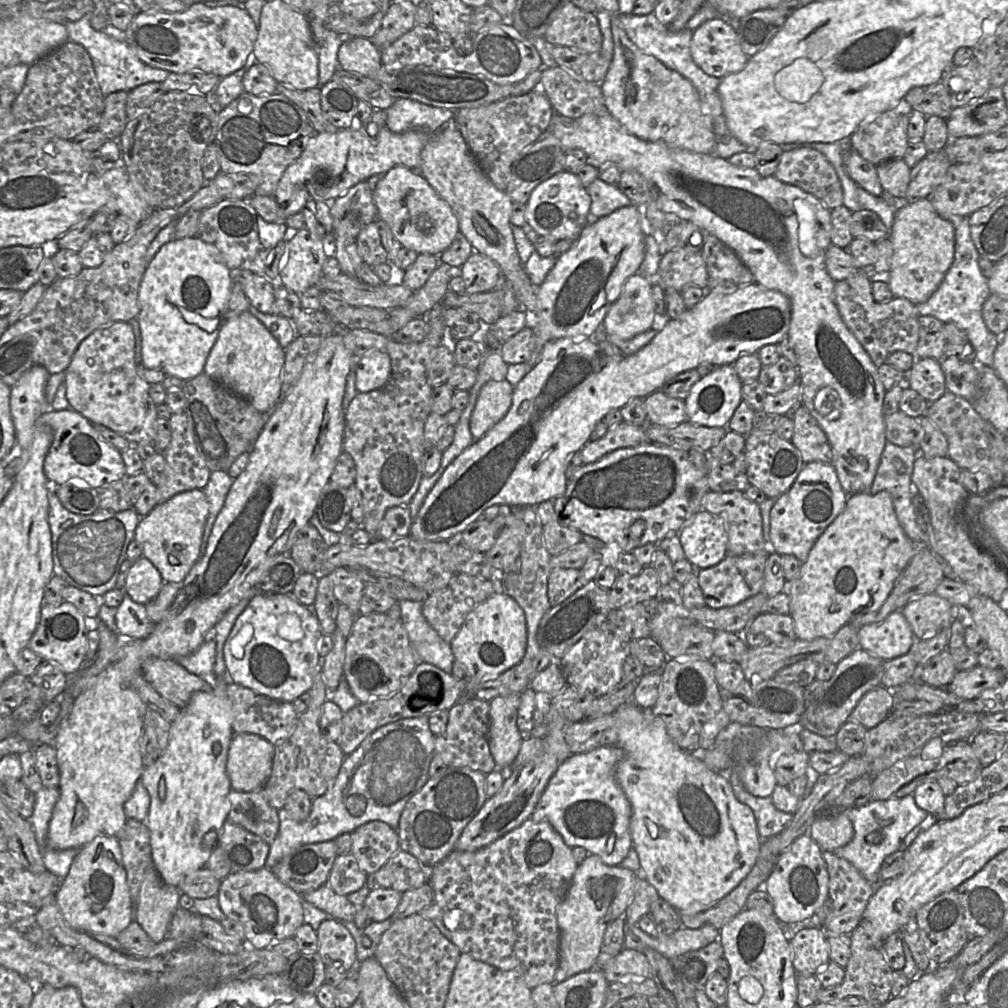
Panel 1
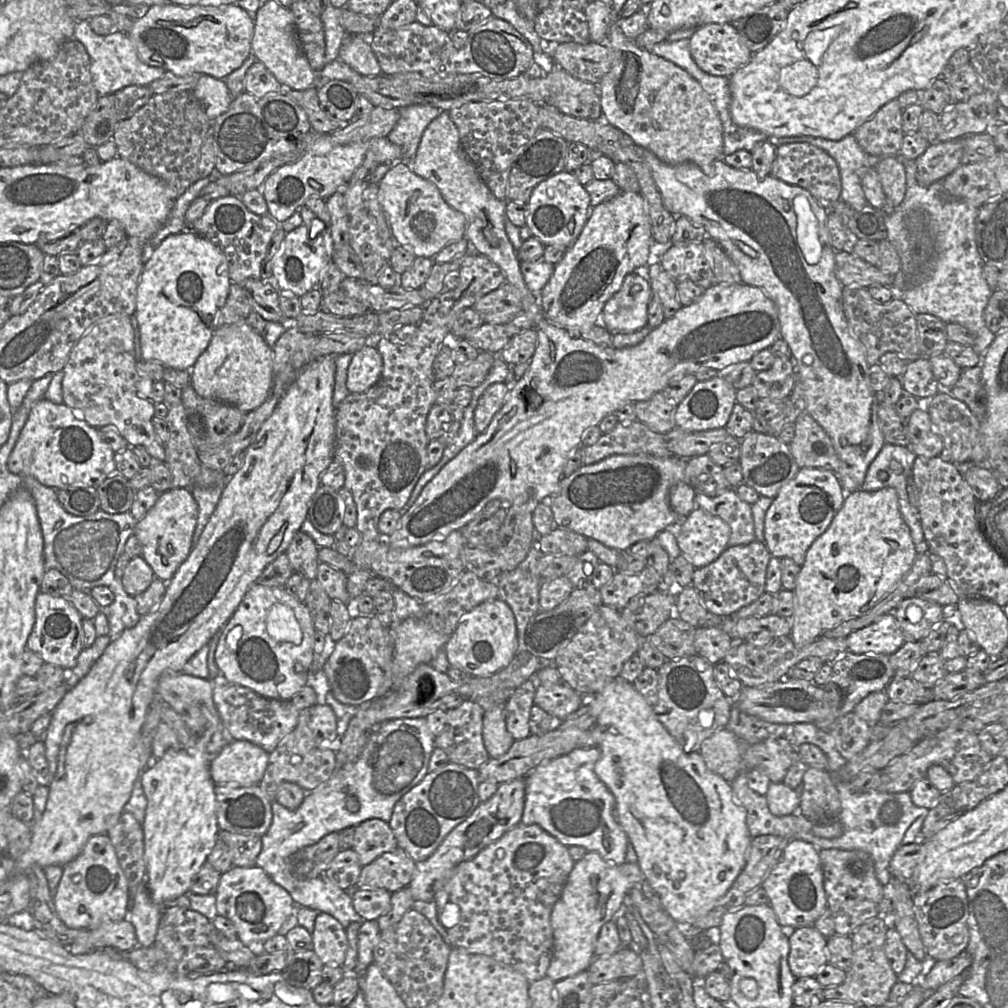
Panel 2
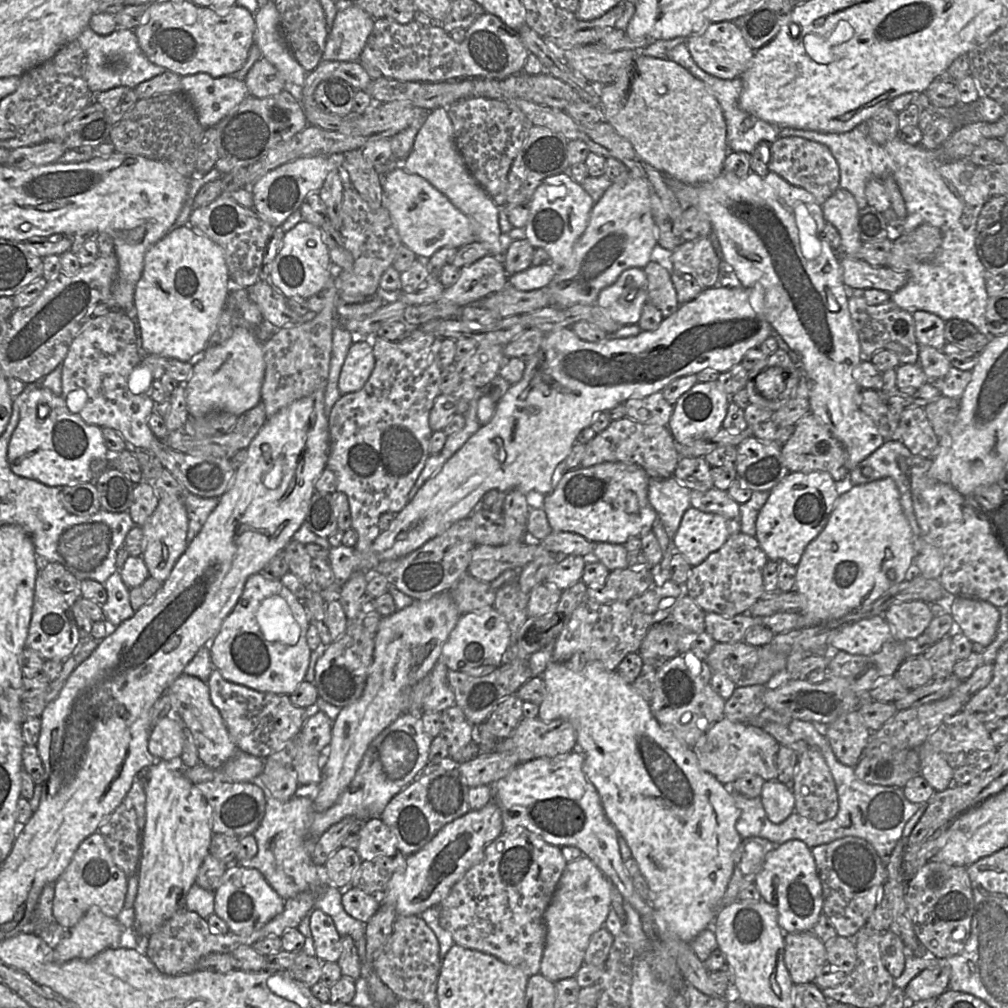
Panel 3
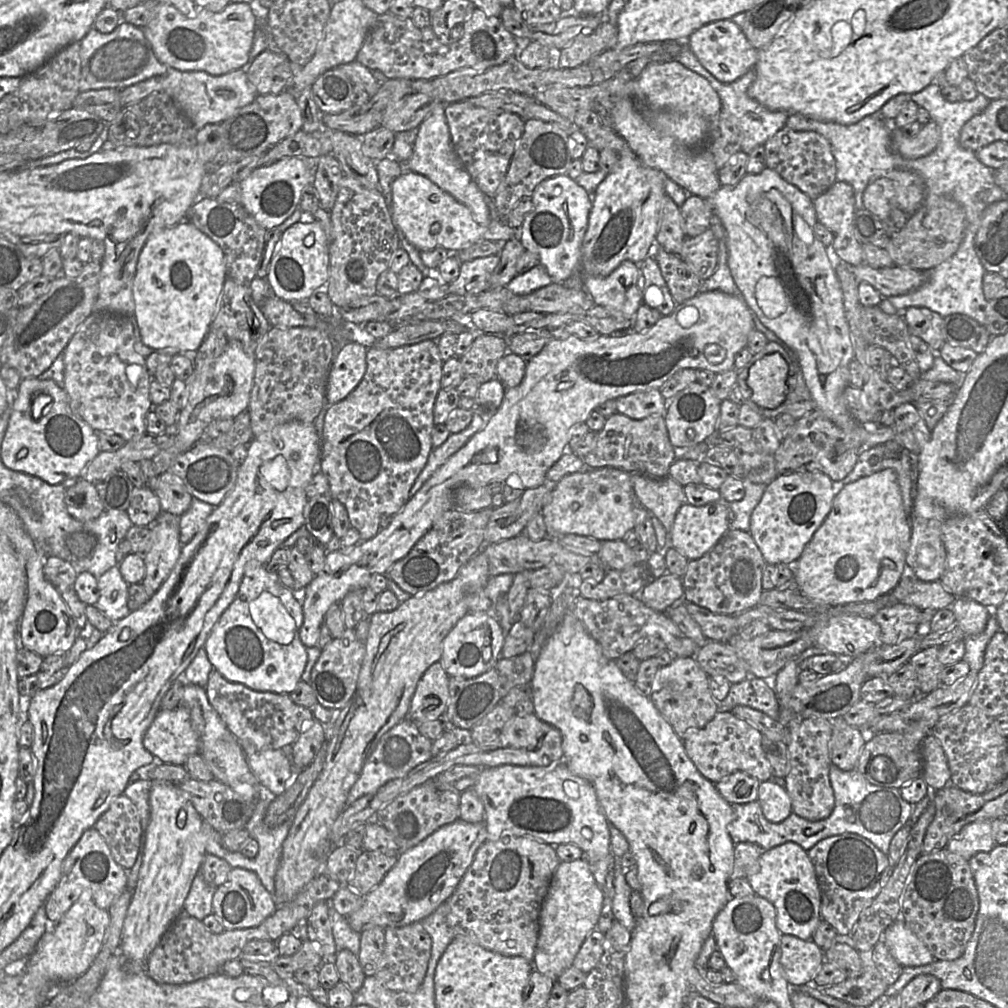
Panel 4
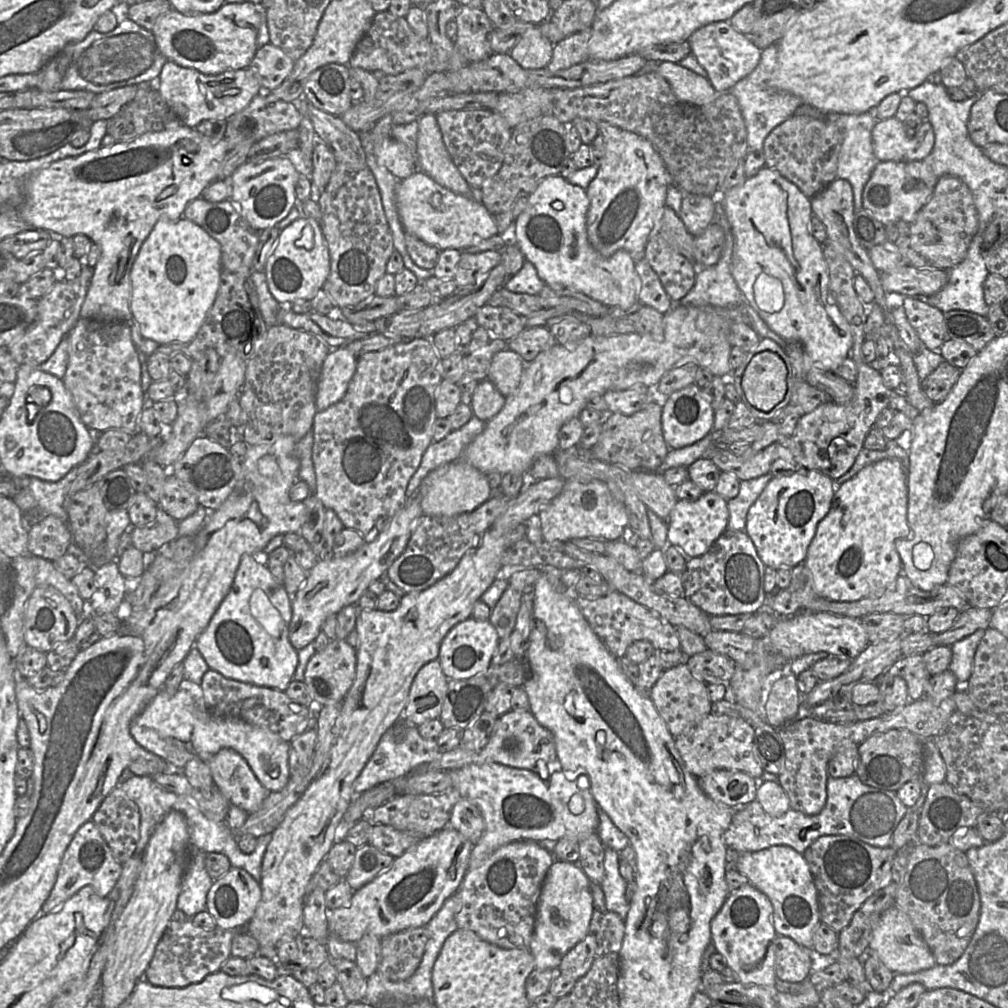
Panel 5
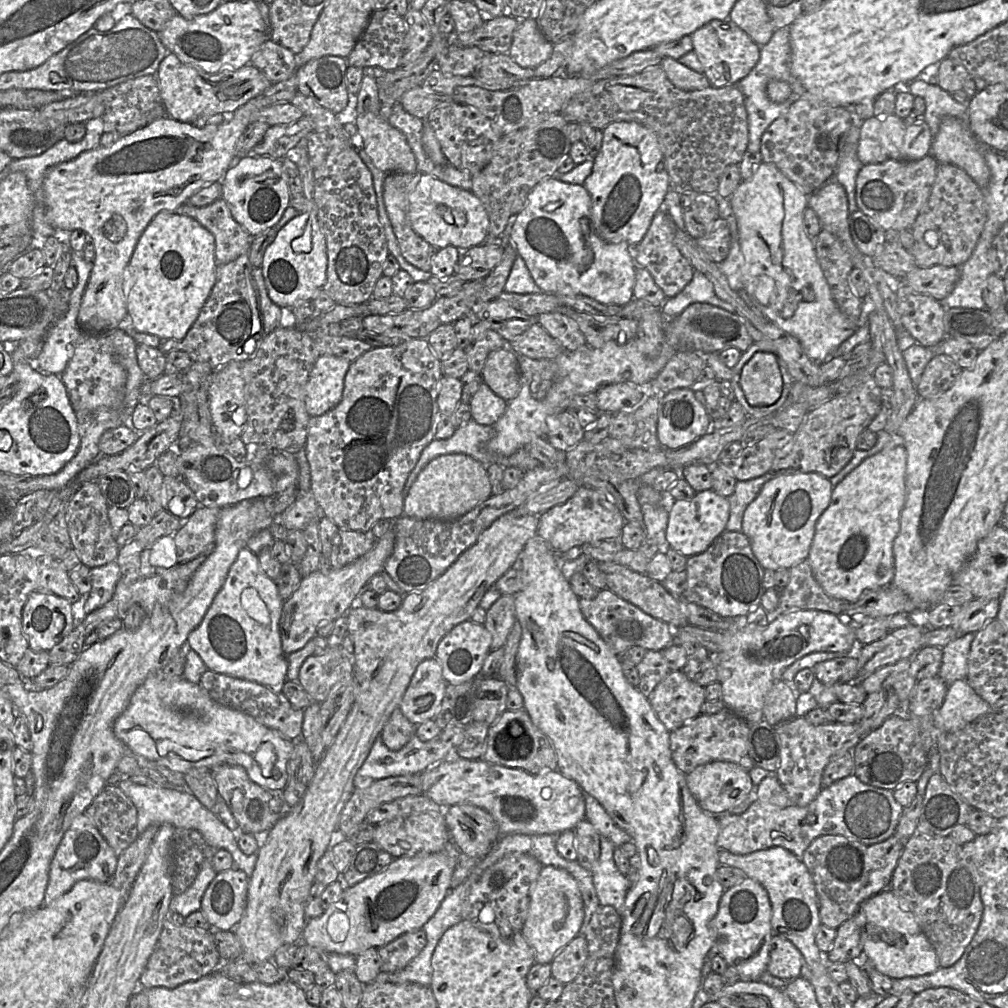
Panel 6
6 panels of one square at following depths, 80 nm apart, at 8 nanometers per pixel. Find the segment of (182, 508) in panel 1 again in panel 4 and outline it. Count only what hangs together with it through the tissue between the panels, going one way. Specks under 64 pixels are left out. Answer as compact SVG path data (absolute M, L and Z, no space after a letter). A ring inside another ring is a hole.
M161 512L150 526L152 546L143 557L145 576L141 581L149 596L153 596L168 577L182 550L179 520L179 516Z

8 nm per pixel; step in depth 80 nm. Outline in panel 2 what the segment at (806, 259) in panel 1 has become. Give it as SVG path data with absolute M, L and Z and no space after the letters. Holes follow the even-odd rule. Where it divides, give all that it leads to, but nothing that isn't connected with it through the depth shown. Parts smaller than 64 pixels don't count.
M636 144L628 145L628 148L642 157L648 164L653 179L662 196L665 208L674 216L686 216L695 225L700 225L706 230L708 237L715 240L735 263L740 272L741 281L744 284L759 287L776 304L781 329L781 338L784 339L796 360L796 373L798 380L803 384L806 411L829 435L836 454L839 458L839 467L835 472L841 487L847 492L854 492L861 489L869 465L875 459L885 440L880 428L877 410L879 405L879 393L871 386L869 379L869 364L865 357L864 346L854 337L849 329L848 322L843 310L842 290L843 285L838 280L835 273L835 253L830 242L830 233L827 227L828 209L824 208L807 190L790 185L772 175L759 178L752 169L736 169L729 166L724 159L717 159L713 162L713 176L706 175L697 165L689 162L670 165L662 162L651 151Z

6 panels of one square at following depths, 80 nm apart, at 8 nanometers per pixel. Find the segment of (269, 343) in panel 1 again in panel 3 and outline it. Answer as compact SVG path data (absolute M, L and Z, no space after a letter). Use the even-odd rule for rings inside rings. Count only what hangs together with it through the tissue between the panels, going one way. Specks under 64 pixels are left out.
M235 327L228 340L214 347L206 347L193 365L192 376L186 384L189 415L201 417L212 411L226 411L239 416L255 407L261 401L265 376L262 343L251 330Z

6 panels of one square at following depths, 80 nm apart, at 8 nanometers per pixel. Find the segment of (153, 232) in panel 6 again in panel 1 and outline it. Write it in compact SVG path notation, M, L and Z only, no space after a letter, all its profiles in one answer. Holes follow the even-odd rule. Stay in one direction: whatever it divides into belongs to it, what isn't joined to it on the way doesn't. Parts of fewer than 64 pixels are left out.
M198 237L173 239L147 264L138 291L142 364L184 381L201 374L224 323L232 279L221 253Z

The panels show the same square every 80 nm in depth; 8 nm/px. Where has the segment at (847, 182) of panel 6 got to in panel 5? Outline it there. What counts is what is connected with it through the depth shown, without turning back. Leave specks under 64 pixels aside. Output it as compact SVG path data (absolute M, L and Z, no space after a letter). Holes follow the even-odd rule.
M803 103L795 113L796 115L805 115L818 119L825 119L834 123L843 133L843 140L838 154L837 178L846 180L850 183L853 190L854 209L855 211L863 210L862 194L864 187L871 177L871 174L879 161L874 152L872 145L872 130L877 123L877 117L871 114L824 114L811 105Z

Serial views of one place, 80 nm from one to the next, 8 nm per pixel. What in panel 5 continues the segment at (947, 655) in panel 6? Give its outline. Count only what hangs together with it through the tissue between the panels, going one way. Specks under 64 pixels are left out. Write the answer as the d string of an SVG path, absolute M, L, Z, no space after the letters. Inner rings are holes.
M978 629L951 645L952 660L948 670L956 676L960 685L965 685L972 674L975 652L985 630Z

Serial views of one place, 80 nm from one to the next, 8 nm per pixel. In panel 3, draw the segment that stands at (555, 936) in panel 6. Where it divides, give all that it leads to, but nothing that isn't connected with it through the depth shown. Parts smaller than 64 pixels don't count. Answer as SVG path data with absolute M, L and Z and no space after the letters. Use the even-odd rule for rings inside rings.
M582 855L567 863L553 897L544 913L546 943L540 965L540 974L556 983L575 977L584 964L585 952L592 935L604 924L611 909L613 884L592 862Z

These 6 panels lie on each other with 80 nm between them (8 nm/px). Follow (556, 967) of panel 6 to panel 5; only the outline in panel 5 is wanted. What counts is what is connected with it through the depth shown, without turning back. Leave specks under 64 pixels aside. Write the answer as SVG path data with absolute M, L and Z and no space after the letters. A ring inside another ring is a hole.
M595 933L578 942L562 959L558 971L561 975L578 980L591 968L597 950Z

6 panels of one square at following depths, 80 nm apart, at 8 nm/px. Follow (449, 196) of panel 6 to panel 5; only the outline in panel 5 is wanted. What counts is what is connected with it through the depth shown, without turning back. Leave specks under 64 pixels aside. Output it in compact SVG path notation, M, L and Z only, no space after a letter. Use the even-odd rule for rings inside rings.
M417 170L399 181L396 187L396 207L406 232L441 250L452 248L464 251L498 234L493 218L481 201L451 191L423 171Z

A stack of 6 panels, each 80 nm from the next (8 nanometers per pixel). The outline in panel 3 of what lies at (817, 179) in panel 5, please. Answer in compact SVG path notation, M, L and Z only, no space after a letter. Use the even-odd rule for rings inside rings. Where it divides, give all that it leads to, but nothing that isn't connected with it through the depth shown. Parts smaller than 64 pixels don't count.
M779 137L771 143L771 159L768 169L789 184L811 193L820 205L840 187L839 166L830 150L823 144L802 137Z

